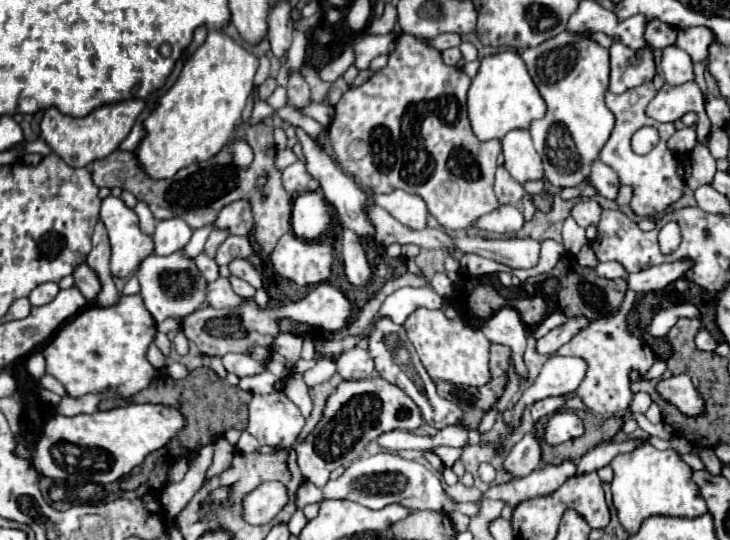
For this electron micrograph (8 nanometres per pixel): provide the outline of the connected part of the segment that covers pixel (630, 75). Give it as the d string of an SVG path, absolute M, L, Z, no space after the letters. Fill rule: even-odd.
M617 42L611 46L611 92L625 92L635 88L655 76L655 58L649 46L641 50L631 50L629 46Z

